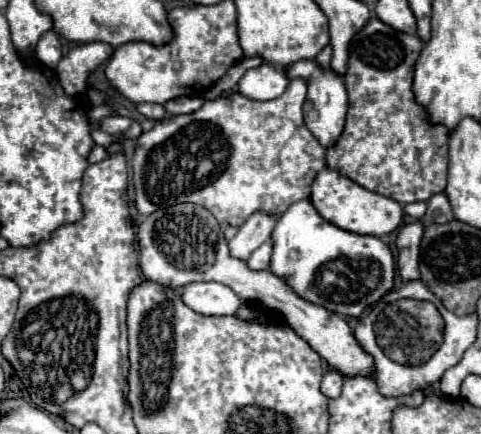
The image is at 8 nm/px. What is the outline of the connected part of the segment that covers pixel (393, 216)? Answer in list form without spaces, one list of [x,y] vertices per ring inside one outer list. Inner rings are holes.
[[[324,167],[314,179],[310,201],[318,209],[324,221],[330,221],[332,225],[338,225],[340,229],[346,229],[358,235],[382,237],[386,233],[392,233],[400,225],[402,215],[404,215],[402,205],[396,203],[394,199],[368,191],[362,185],[354,183],[350,177],[344,177],[336,173],[336,169],[330,169],[330,167]]]

